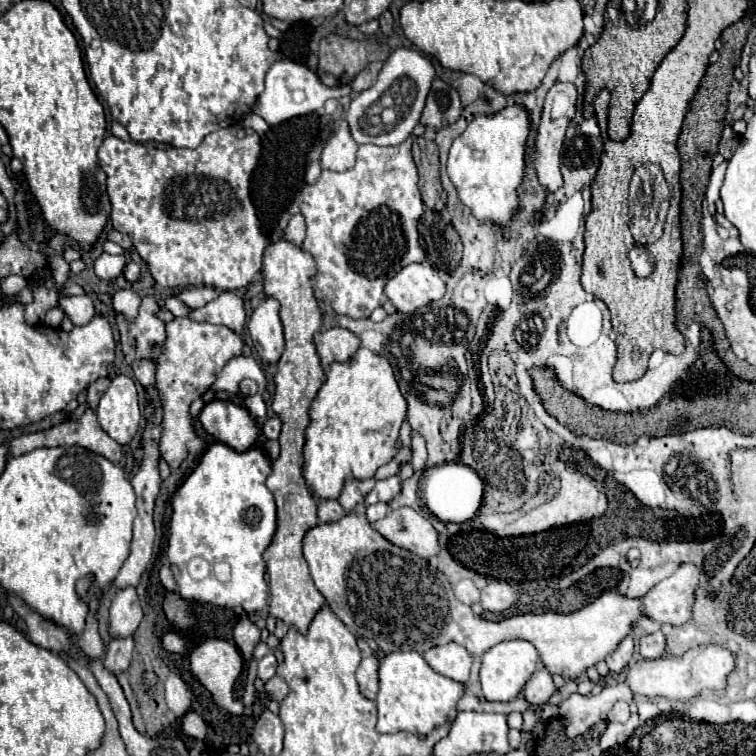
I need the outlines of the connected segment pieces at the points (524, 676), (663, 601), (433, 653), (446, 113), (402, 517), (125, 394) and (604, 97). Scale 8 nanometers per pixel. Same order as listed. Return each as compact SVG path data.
M514 639L514 641L502 641L494 647L490 647L482 657L482 669L480 669L480 683L484 697L488 701L512 701L520 695L524 683L538 667L538 651L530 641Z
M680 565L670 577L662 579L640 599L644 615L656 623L686 623L690 619L698 581L700 571L696 565Z
M458 643L438 645L438 647L428 649L422 657L436 673L468 685L472 655L462 645Z
M434 79L420 121L424 125L440 129L440 127L456 121L460 117L460 113L462 113L462 105L460 105L458 91L454 87L450 87L446 81Z
M400 507L396 511L390 511L384 519L374 523L374 529L390 543L408 549L424 559L436 555L436 529L412 507Z
M116 375L102 395L100 405L96 409L98 423L102 429L120 445L132 441L140 427L140 405L138 405L138 389L132 377Z
M608 89L600 91L596 101L594 101L594 113L596 113L596 121L600 127L600 133L606 133L606 119L608 119L608 105L610 103L610 93Z

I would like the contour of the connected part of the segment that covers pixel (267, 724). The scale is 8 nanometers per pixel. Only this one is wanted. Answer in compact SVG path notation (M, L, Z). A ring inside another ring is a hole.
M266 709L252 729L252 739L256 741L256 745L264 755L278 755L282 751L284 739L284 725L280 717Z

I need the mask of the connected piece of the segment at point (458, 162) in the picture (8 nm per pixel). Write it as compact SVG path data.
M522 105L506 107L494 115L476 117L466 131L454 139L448 155L448 175L458 195L482 221L508 221L518 211L516 187L524 177L524 149L530 121Z

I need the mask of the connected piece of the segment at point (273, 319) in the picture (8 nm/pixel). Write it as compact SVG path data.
M264 295L248 321L250 337L256 353L264 363L276 363L284 351L284 335L280 323L280 303Z

